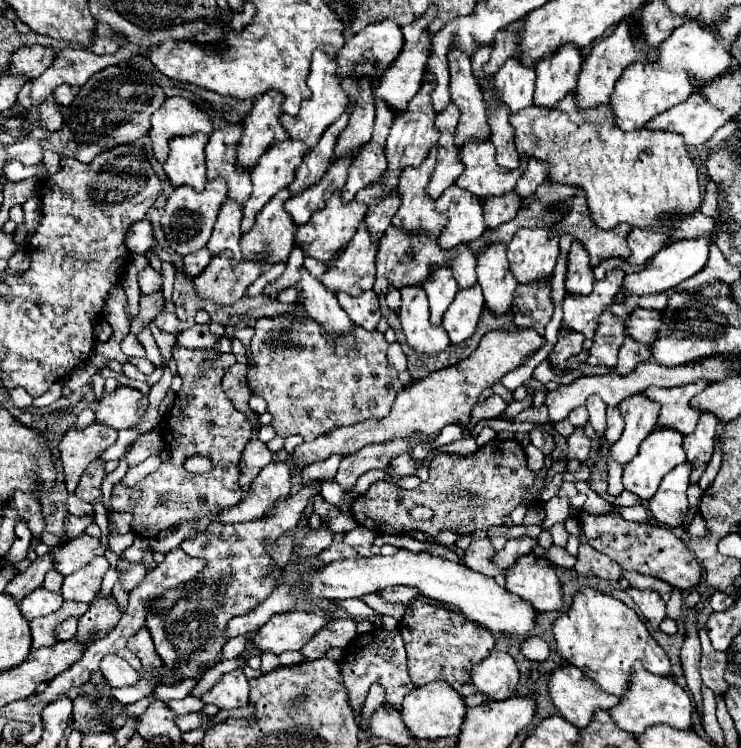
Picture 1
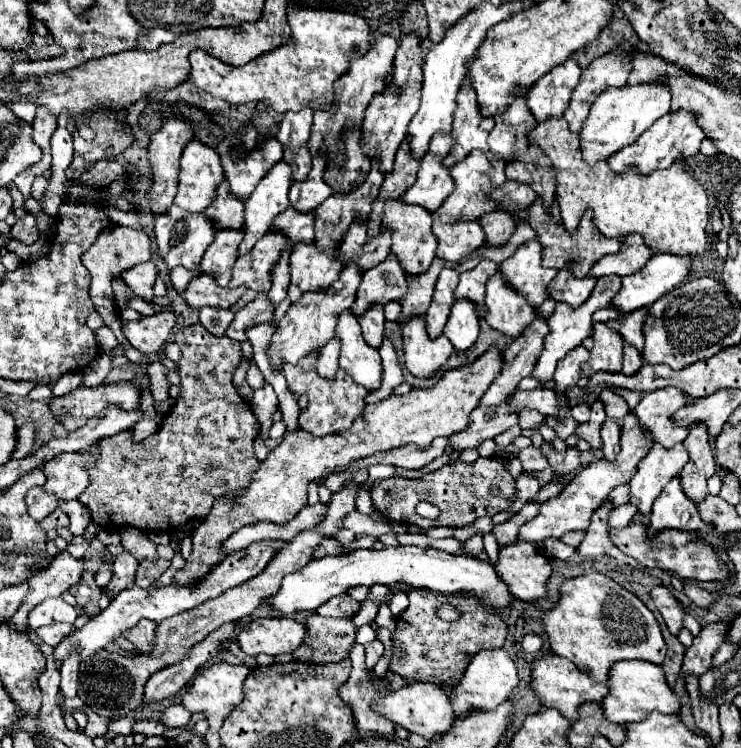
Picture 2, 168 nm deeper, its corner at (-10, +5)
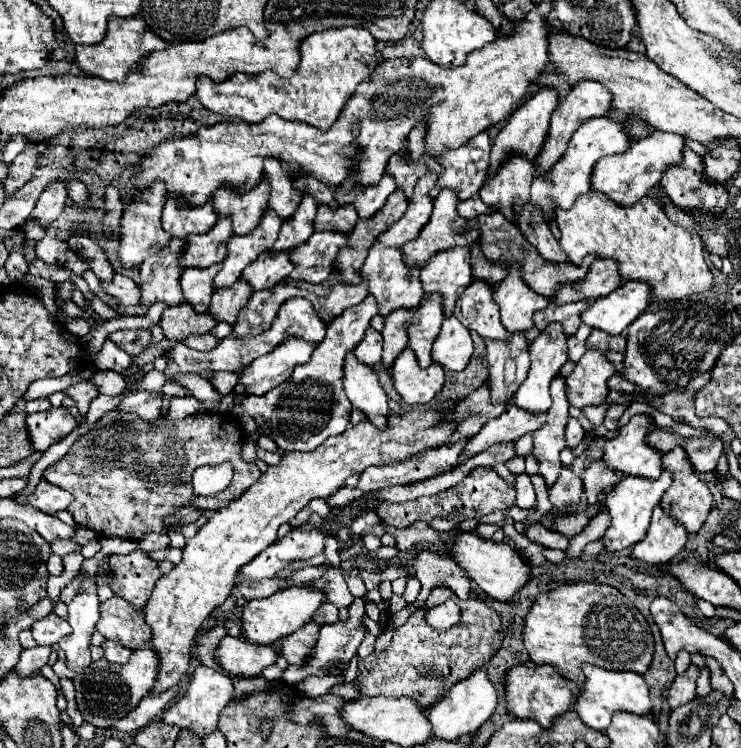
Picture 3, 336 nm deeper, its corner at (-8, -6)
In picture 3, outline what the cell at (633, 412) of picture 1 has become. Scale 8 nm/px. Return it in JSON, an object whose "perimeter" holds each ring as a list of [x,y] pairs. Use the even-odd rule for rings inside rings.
{"perimeter":[[[586,507],[582,513],[576,513],[576,515],[558,517],[556,519],[556,531],[564,533],[566,537],[574,537],[588,525],[588,521],[590,521],[590,507]]]}

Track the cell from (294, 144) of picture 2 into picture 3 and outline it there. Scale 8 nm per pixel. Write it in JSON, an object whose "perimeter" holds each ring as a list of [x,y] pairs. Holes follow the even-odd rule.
{"perimeter":[[[266,159],[262,177],[270,183],[270,199],[268,199],[268,209],[274,211],[282,221],[290,219],[302,201],[302,195],[294,191],[290,175],[286,175],[286,167],[278,163],[278,159]]]}

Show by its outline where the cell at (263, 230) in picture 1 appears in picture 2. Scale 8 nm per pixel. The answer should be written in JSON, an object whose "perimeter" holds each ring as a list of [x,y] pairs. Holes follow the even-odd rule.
{"perimeter":[[[266,232],[248,254],[236,260],[228,286],[232,288],[244,284],[256,292],[268,292],[272,286],[272,270],[276,268],[286,246],[290,246],[288,236],[282,232]]]}

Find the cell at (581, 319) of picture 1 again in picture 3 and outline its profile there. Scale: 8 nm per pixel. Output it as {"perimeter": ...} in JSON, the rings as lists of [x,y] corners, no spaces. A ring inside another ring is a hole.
{"perimeter":[[[552,325],[550,329],[542,331],[530,345],[528,345],[528,353],[530,353],[530,371],[528,371],[528,377],[526,381],[520,385],[520,389],[516,391],[518,395],[518,401],[516,401],[516,395],[514,395],[514,403],[518,403],[518,407],[522,407],[524,411],[528,413],[544,413],[552,399],[550,399],[550,381],[558,375],[558,371],[562,369],[562,365],[568,361],[568,347],[566,347],[566,341],[568,337],[562,335],[562,327],[558,325]]]}

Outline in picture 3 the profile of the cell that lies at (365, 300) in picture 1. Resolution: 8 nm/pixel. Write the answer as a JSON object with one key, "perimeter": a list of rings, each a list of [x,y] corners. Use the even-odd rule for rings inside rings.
{"perimeter":[[[372,327],[366,331],[366,335],[364,335],[364,339],[354,347],[354,357],[360,361],[360,363],[364,363],[364,365],[368,365],[368,367],[374,367],[378,361],[380,361],[380,357],[382,357],[382,335],[380,333],[376,333]]]}

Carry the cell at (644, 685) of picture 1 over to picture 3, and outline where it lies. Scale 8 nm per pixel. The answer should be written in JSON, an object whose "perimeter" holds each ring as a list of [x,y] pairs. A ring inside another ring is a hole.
{"perimeter":[[[582,665],[582,673],[584,673],[584,687],[580,689],[580,693],[574,699],[574,707],[578,717],[592,729],[604,731],[610,725],[610,717],[618,711],[628,711],[634,715],[648,715],[652,701],[650,701],[650,691],[644,683],[644,679],[638,673],[630,673],[630,671],[606,671],[602,667],[594,667],[594,665]]]}

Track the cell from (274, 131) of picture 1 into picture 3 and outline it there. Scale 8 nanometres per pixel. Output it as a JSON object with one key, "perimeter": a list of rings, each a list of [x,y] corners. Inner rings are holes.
{"perimeter":[[[260,181],[254,191],[244,195],[234,195],[234,191],[218,191],[212,197],[212,207],[218,217],[232,219],[232,233],[234,235],[248,235],[258,225],[262,215],[266,213],[266,199],[268,199],[268,183]]]}

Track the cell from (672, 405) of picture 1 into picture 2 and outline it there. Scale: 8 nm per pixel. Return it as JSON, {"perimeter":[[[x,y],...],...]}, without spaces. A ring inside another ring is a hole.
{"perimeter":[[[668,386],[644,394],[634,412],[644,424],[644,428],[652,432],[654,442],[664,444],[664,448],[672,448],[676,442],[684,442],[690,432],[688,426],[678,426],[672,418],[676,410],[686,406],[686,400],[688,394],[684,390]]]}

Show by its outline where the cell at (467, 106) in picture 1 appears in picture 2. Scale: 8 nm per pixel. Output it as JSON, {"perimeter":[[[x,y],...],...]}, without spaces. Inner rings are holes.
{"perimeter":[[[464,76],[460,92],[458,92],[458,110],[454,116],[454,148],[444,158],[444,164],[454,166],[456,162],[464,160],[472,150],[488,150],[488,132],[492,130],[494,118],[482,116],[480,106],[476,102],[476,92],[470,84],[470,78]]]}

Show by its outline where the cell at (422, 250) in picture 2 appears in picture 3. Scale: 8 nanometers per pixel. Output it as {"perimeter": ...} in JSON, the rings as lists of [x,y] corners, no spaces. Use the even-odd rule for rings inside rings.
{"perimeter":[[[374,243],[366,263],[360,269],[360,275],[368,283],[368,293],[378,301],[378,315],[388,317],[396,309],[416,309],[420,303],[420,297],[424,295],[422,283],[418,279],[420,271],[410,271],[402,263],[402,251],[396,247],[382,247],[380,243]]]}

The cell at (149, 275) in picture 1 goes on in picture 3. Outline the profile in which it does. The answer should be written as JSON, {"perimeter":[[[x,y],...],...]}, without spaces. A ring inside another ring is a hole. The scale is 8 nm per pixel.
{"perimeter":[[[114,273],[114,279],[110,283],[100,283],[104,293],[108,293],[114,299],[114,305],[138,305],[140,303],[140,293],[138,293],[138,285],[126,277],[126,275],[118,275]]]}

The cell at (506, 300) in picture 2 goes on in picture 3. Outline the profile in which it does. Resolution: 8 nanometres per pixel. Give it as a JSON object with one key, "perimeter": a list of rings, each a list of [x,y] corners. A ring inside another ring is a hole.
{"perimeter":[[[512,335],[512,343],[486,341],[486,361],[488,361],[488,389],[492,403],[510,403],[516,389],[526,379],[530,365],[528,341],[524,335]]]}

